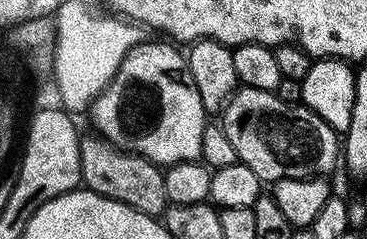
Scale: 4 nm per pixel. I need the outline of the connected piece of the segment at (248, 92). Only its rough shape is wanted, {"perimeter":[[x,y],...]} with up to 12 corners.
{"perimeter":[[242,86],[220,127],[264,184],[330,176],[340,134]]}

